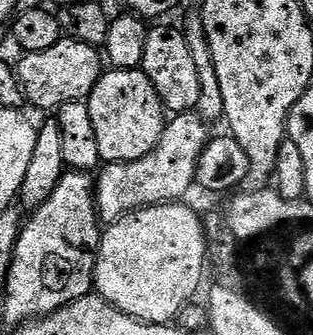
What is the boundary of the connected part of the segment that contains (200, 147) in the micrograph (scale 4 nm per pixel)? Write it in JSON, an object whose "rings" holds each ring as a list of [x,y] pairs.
{"rings":[[[198,113],[176,114],[168,121],[163,130],[161,140],[149,156],[141,156],[141,160],[132,162],[108,162],[98,171],[95,178],[95,207],[99,209],[99,217],[104,223],[116,222],[118,218],[124,218],[134,210],[141,210],[144,206],[166,206],[169,202],[179,202],[191,188],[196,185],[195,173],[198,170],[198,162],[207,148],[208,142],[213,138],[212,132],[207,131],[205,123],[199,119]]]}

